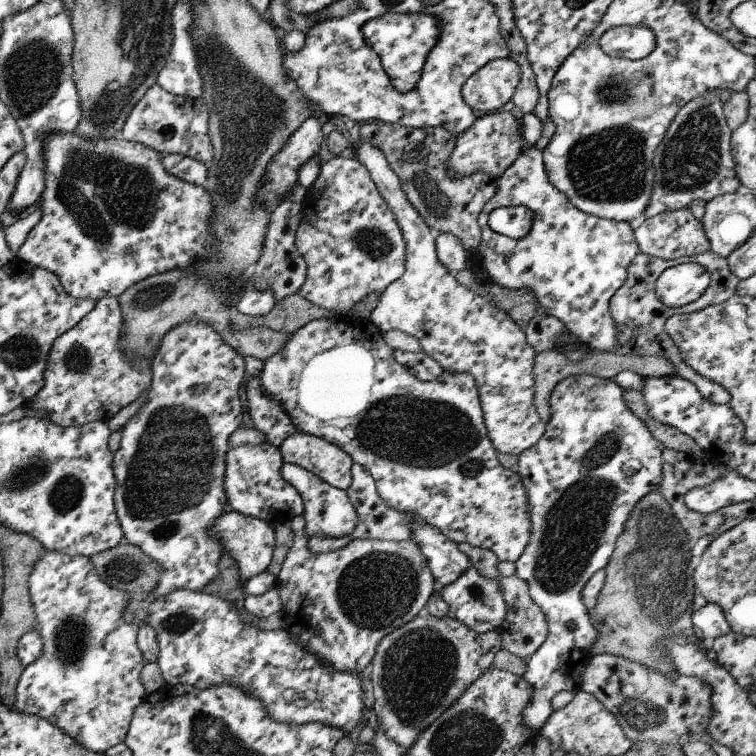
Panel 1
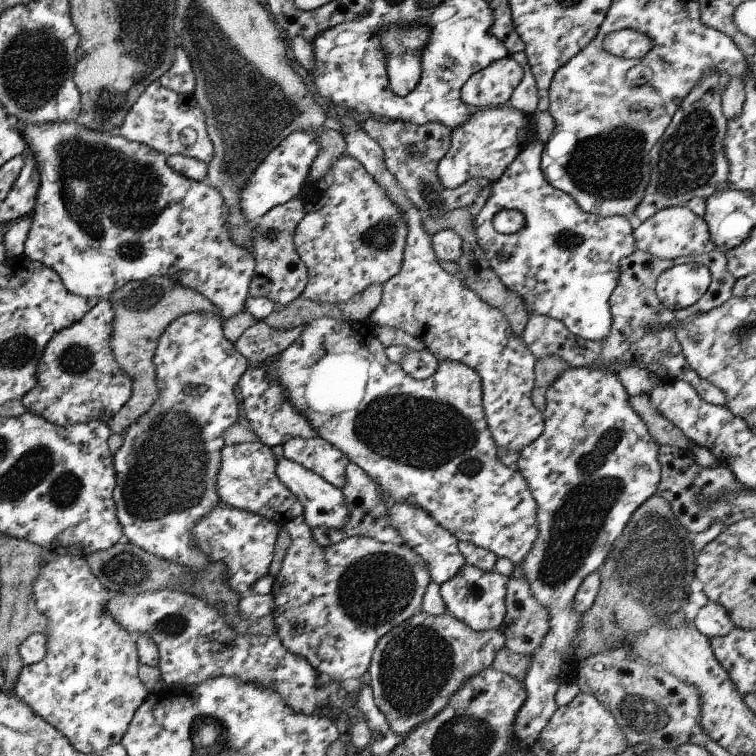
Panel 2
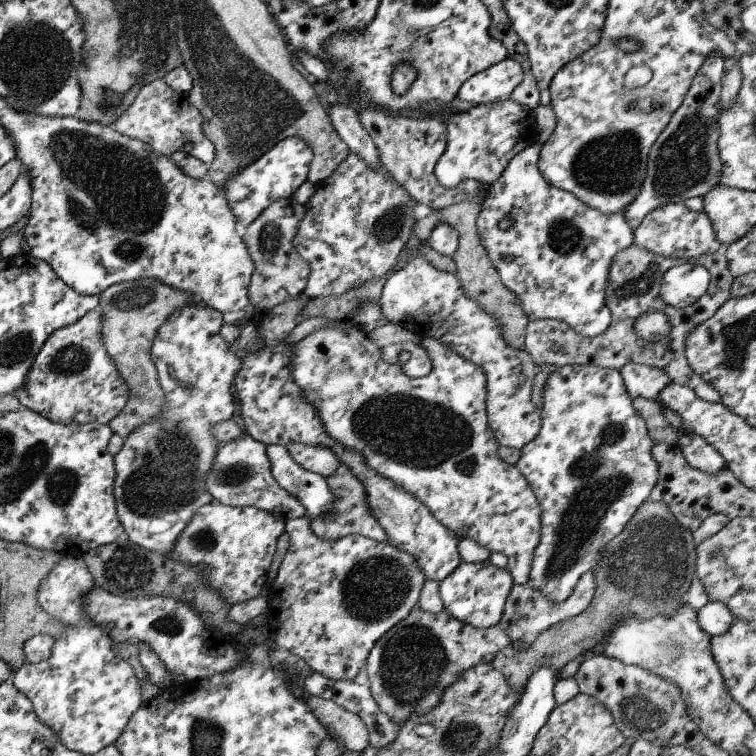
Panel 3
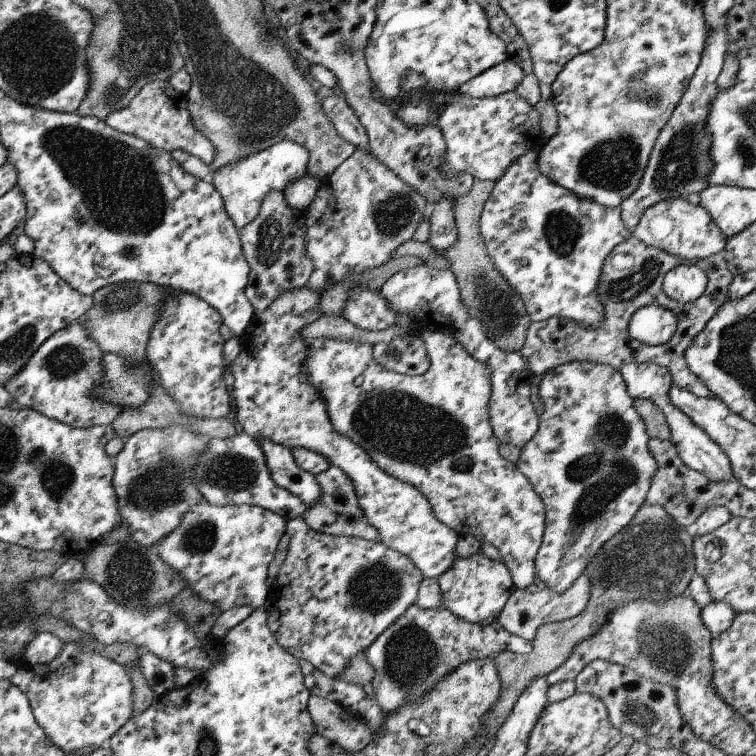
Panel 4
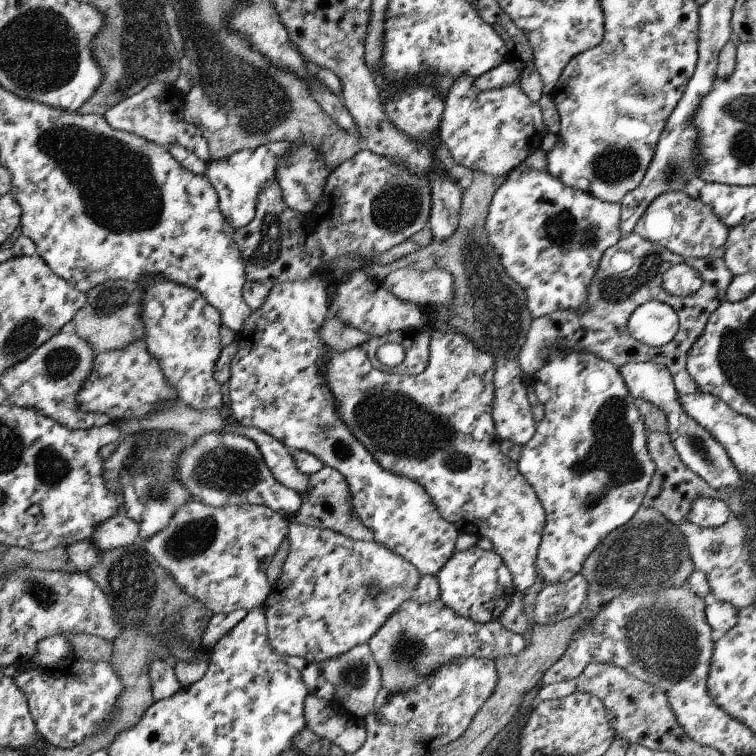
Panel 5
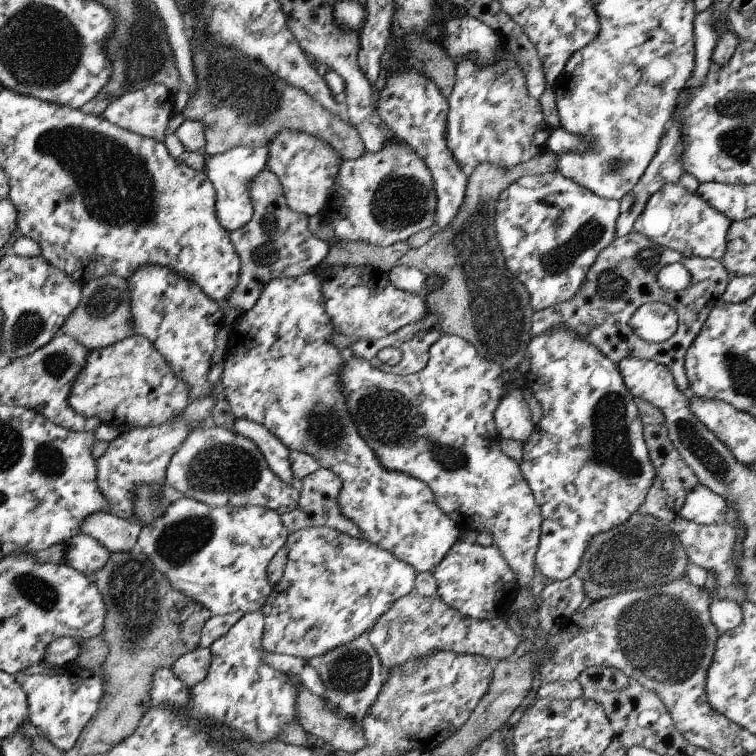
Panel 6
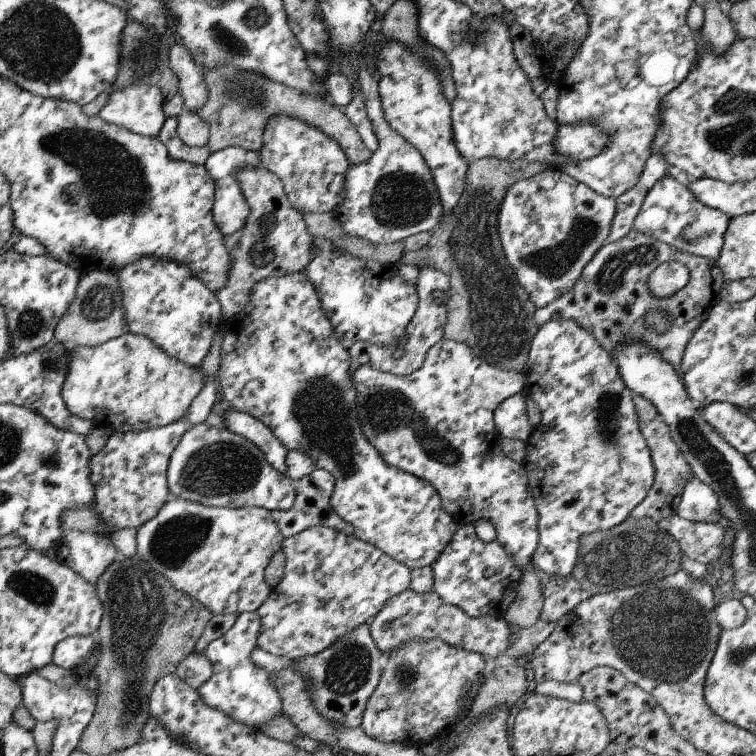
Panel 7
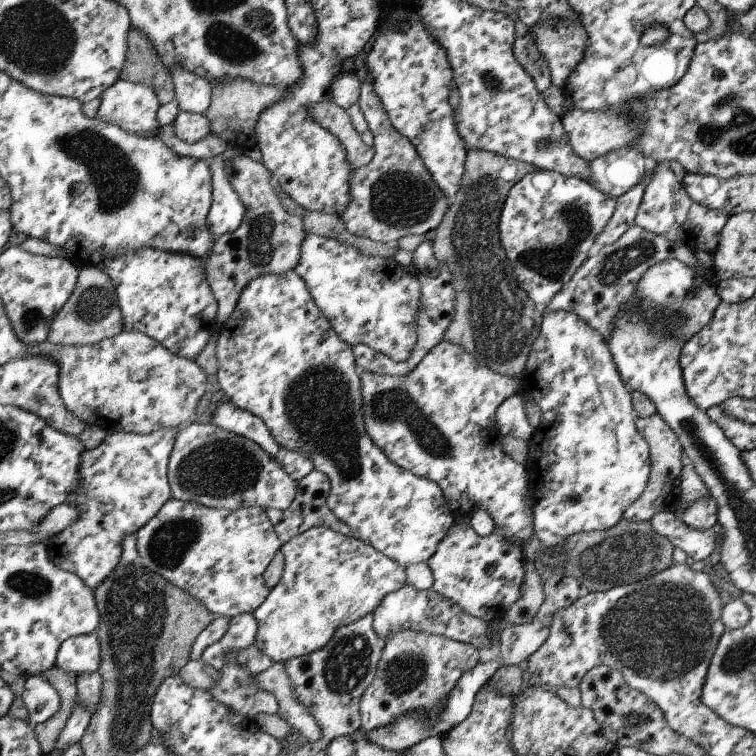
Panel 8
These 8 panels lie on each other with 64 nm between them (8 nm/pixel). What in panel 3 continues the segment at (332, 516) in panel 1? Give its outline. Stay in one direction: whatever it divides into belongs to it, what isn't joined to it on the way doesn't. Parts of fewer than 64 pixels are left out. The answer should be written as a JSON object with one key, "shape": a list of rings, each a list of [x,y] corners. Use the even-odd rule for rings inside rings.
{"shape":[[[268,444],[266,454],[274,480],[284,490],[294,495],[306,508],[309,520],[316,520],[325,515],[334,515],[332,506],[336,496],[332,494],[326,479],[315,472],[304,470],[282,445]]]}

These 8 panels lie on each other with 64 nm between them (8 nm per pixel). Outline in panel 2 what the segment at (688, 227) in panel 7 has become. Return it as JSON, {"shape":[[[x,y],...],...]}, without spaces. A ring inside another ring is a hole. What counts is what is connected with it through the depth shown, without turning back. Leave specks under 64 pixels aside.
{"shape":[[[686,205],[658,210],[654,216],[650,216],[638,228],[633,229],[633,235],[638,249],[662,259],[676,260],[682,256],[693,256],[696,260],[699,255],[716,250],[716,244],[710,238],[706,220],[694,214]]]}

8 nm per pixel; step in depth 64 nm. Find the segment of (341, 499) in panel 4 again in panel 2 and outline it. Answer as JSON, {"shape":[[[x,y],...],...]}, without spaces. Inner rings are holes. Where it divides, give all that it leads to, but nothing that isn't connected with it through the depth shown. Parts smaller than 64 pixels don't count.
{"shape":[[[349,461],[344,470],[344,484],[342,484],[340,490],[344,494],[346,508],[350,510],[350,520],[348,520],[348,524],[344,528],[338,530],[327,530],[326,527],[316,526],[313,529],[313,536],[318,546],[326,548],[326,546],[332,546],[332,544],[341,542],[341,540],[352,536],[366,536],[383,543],[404,543],[400,532],[396,528],[392,528],[390,522],[388,522],[388,518],[386,518],[388,508],[384,506],[384,502],[380,498],[380,492],[378,492],[379,486],[370,478],[369,474],[364,472],[363,468]]]}

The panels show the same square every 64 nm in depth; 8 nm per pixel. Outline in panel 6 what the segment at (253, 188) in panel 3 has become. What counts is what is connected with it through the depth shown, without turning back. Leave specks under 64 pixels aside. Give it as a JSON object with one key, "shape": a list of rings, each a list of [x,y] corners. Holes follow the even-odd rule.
{"shape":[[[243,145],[226,150],[224,154],[207,155],[204,172],[216,191],[216,216],[220,226],[228,232],[242,228],[253,216],[250,200],[250,182],[268,166],[270,152],[266,147],[244,147]]]}

